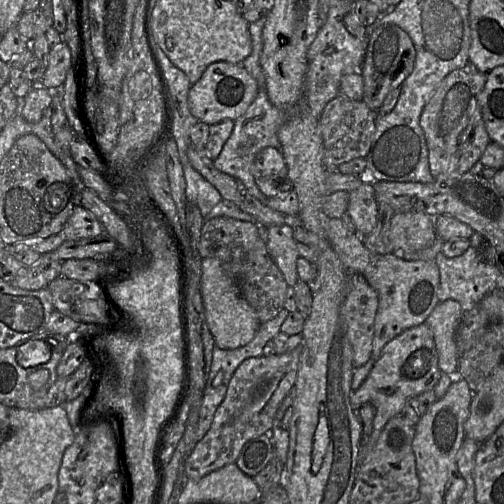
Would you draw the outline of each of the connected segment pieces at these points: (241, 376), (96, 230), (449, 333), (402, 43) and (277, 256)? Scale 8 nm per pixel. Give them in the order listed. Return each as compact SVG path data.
M301 343L293 351L251 357L235 370L223 402L217 408L210 429L197 442L185 461L185 474L199 480L212 471L235 463L243 446L271 430L279 406L293 388L299 368Z
M81 205L74 207L71 216L60 233L63 241L94 238L105 234L102 223Z
M447 299L438 303L425 321L433 332L438 365L442 373L452 374L458 368L456 331L463 312L458 301Z
M394 24L367 27L367 48L360 74L363 78L363 101L373 110L378 111L387 94L401 87L414 68L416 51L409 35Z
M288 225L267 227L267 250L281 271L286 283L294 287L299 281L297 259L300 257L293 238L293 229Z

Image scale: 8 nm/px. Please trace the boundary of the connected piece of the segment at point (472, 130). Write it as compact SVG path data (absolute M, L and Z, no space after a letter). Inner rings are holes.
M468 62L450 72L425 104L419 124L425 135L429 169L434 178L458 177L468 171L475 171L479 166L484 149L491 143L477 101L486 79L487 73Z

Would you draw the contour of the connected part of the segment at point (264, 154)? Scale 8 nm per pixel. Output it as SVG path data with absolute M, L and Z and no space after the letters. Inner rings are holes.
M267 147L255 157L250 172L260 191L267 197L275 197L293 189L288 170L279 148Z

